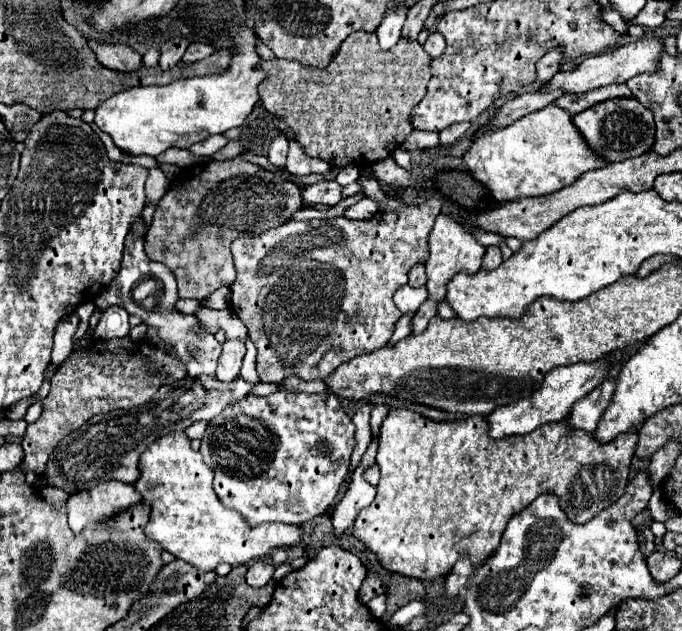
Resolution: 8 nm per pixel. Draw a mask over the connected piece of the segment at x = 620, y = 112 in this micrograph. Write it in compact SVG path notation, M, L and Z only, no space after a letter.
M611 98L599 102L573 116L573 124L583 136L583 140L587 142L587 146L607 164L641 156L649 152L651 144L655 142L655 124L653 124L651 110L641 106L635 98Z

